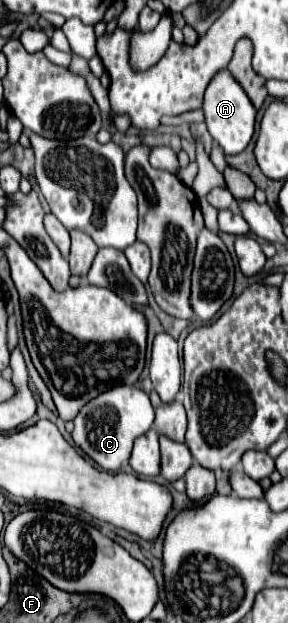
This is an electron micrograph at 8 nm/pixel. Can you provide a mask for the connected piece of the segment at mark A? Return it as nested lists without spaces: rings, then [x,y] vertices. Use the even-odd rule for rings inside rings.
[[[219,70],[209,82],[205,90],[205,100],[203,100],[203,112],[205,112],[205,124],[209,128],[209,134],[223,148],[225,154],[239,154],[247,148],[255,132],[257,110],[229,70]]]

